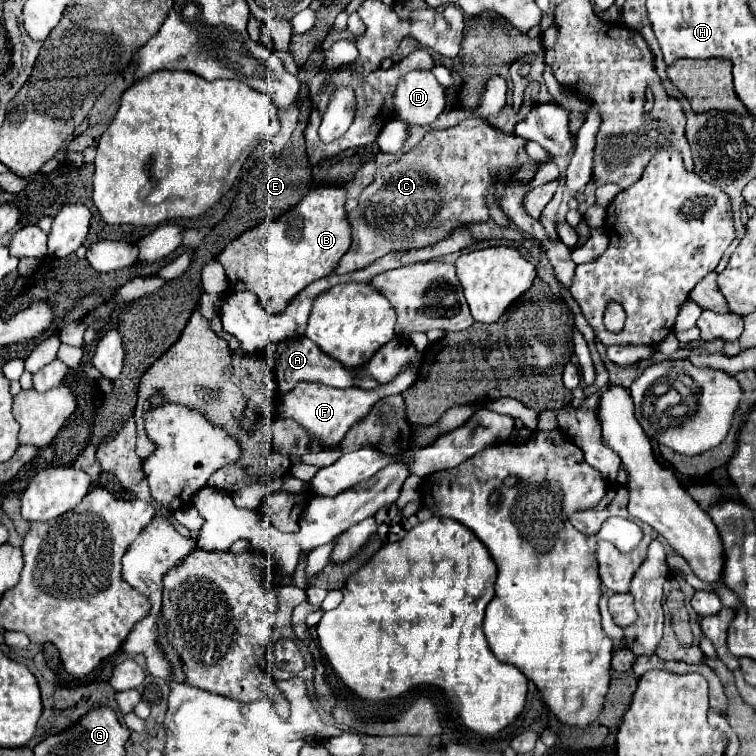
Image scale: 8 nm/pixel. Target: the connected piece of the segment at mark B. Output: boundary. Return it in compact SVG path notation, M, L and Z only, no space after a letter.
M319 185L279 219L257 225L231 241L217 255L229 283L233 287L247 287L261 299L263 307L281 313L301 289L317 279L329 277L339 259L347 253L351 245L351 227L347 223L345 201L347 191L343 187Z

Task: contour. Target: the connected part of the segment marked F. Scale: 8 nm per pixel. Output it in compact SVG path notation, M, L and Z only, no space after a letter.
M409 361L407 367L391 383L381 384L381 387L375 389L375 391L365 391L365 389L359 389L359 387L335 389L335 387L329 387L329 385L323 385L323 383L303 383L303 381L299 381L291 391L287 391L281 397L279 417L293 419L305 431L309 431L315 439L319 439L319 443L325 449L333 449L333 447L337 447L341 443L341 439L351 429L351 425L357 423L359 419L363 419L381 397L401 394L411 387L417 380L417 369L417 365L413 361Z

